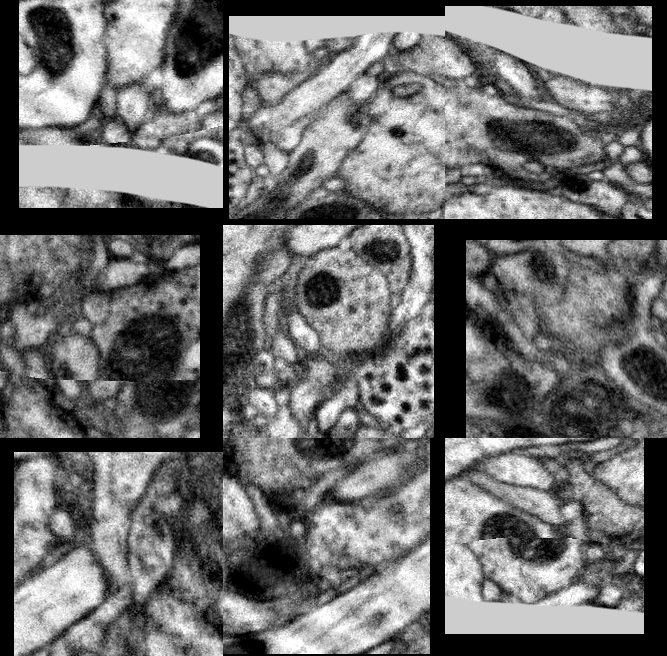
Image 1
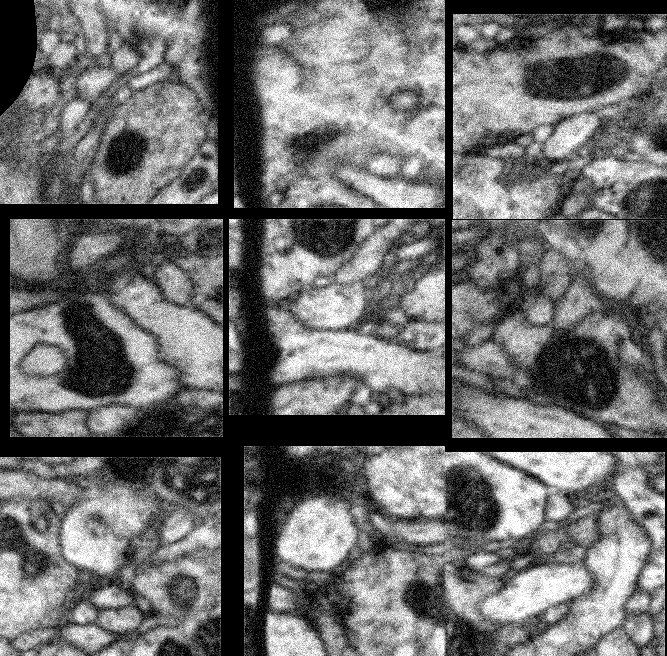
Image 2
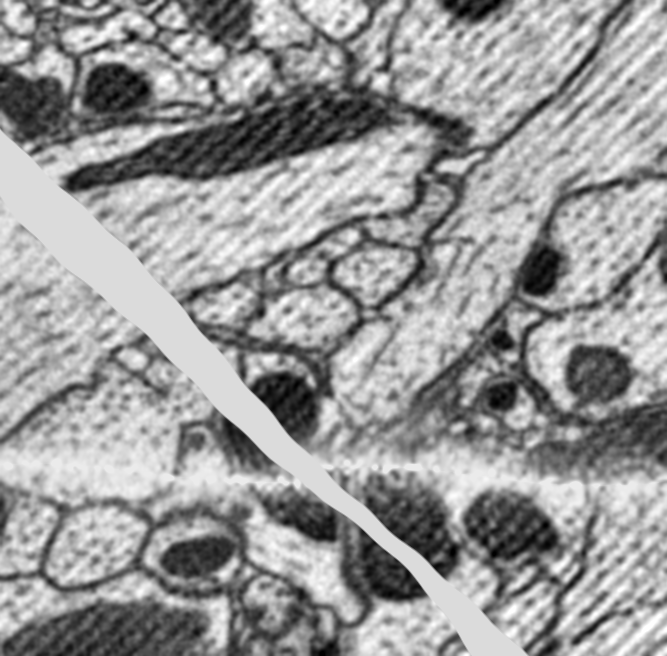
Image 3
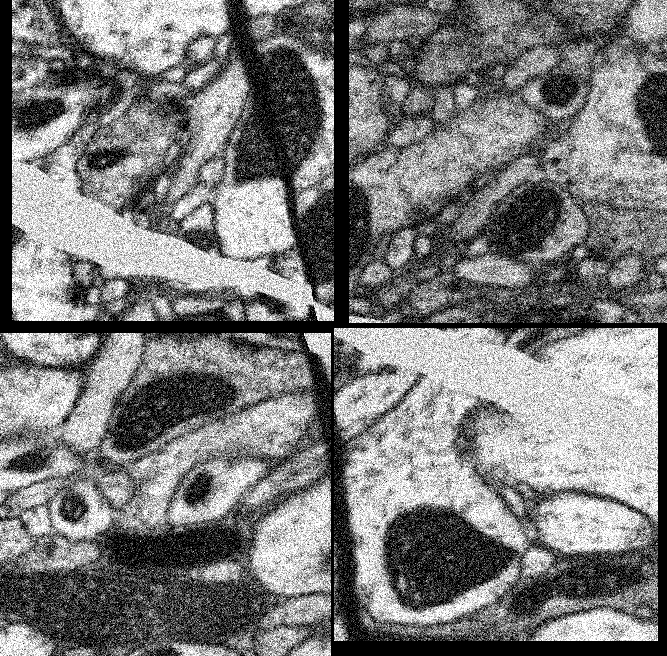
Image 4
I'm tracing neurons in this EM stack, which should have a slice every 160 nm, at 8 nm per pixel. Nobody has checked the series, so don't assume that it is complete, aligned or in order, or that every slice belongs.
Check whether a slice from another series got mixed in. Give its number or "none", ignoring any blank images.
3

